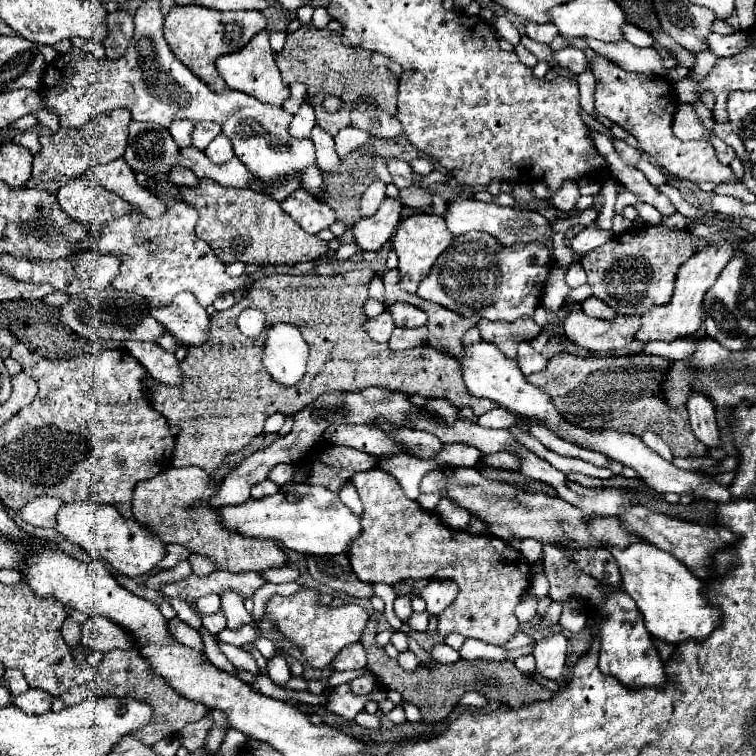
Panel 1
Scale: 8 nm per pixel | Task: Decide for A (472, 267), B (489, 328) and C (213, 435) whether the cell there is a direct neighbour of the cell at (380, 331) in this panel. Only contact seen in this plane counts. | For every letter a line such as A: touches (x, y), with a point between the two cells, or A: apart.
A: apart
B: apart
C: touches (369, 335)

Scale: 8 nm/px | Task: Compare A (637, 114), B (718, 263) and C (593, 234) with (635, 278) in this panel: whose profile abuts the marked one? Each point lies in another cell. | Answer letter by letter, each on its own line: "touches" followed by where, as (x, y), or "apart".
A: apart
B: touches (673, 287)
C: touches (595, 248)

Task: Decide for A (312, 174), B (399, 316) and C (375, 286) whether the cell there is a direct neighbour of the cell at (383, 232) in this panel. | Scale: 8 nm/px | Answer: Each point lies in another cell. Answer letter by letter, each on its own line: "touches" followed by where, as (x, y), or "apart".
A: apart
B: apart
C: apart

